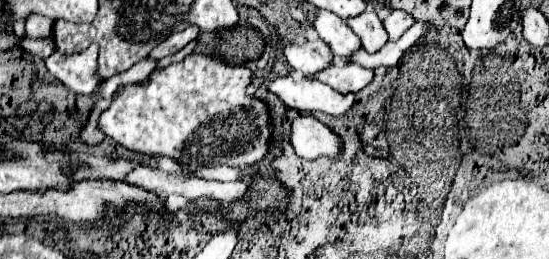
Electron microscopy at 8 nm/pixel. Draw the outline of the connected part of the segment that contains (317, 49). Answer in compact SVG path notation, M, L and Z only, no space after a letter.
M321 39L305 41L301 45L291 43L283 49L283 55L287 63L303 75L315 75L317 71L329 67L333 61L333 53L329 45L325 45Z

